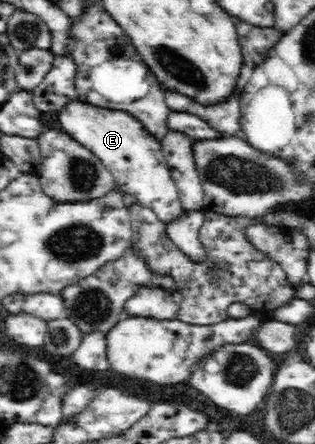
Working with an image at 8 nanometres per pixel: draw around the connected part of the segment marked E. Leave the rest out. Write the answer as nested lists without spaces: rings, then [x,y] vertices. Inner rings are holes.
[[[76,99],[58,110],[58,123],[62,131],[87,147],[111,171],[118,189],[124,189],[122,193],[136,197],[141,206],[151,209],[163,223],[171,225],[182,219],[184,209],[161,150],[162,144],[136,117],[124,110],[108,110]]]

